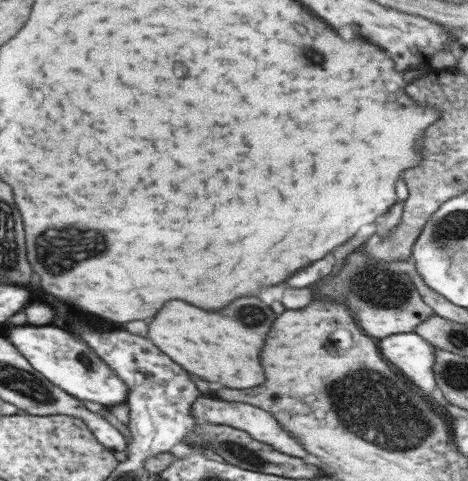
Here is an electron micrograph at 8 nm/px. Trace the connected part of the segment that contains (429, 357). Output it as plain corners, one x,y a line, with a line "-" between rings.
416,332
392,334
387,338
381,338
381,352
385,352
385,358
401,368
417,388
423,392
435,391
435,378
433,375
433,345
424,338
417,336

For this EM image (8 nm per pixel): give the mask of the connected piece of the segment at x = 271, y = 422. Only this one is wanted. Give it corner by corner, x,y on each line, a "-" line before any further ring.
211,395
199,396
191,404
189,415
193,417
195,424
211,423
212,425
225,425
241,429
249,433
249,436
252,436
253,439
261,441
263,444
268,444
283,454
297,458
303,458
307,455
300,440
297,441
289,431
283,430
281,425
277,424
277,420
269,412
259,410
255,406
241,404
241,402
223,402
223,400
217,400
217,398
213,398

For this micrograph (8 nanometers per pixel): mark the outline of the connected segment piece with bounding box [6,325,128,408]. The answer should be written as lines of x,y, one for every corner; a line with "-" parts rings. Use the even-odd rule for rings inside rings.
18,325
17,328
11,328
6,337
40,376
57,385
63,392
69,393
69,396
80,401
96,402
105,408
123,404
128,400
127,385
96,353
89,350
84,341
77,340
77,336
73,338
65,330
53,326

